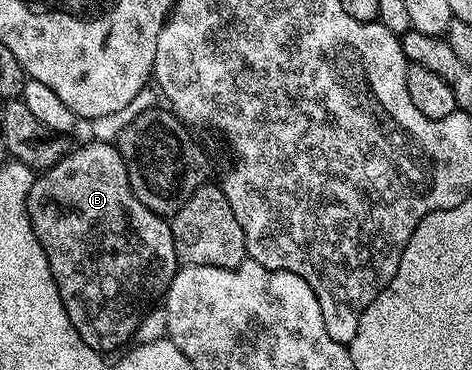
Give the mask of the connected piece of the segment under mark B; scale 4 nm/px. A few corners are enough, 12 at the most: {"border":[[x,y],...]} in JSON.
{"border":[[71,147],[26,209],[80,338],[125,349],[180,265],[117,147]]}

